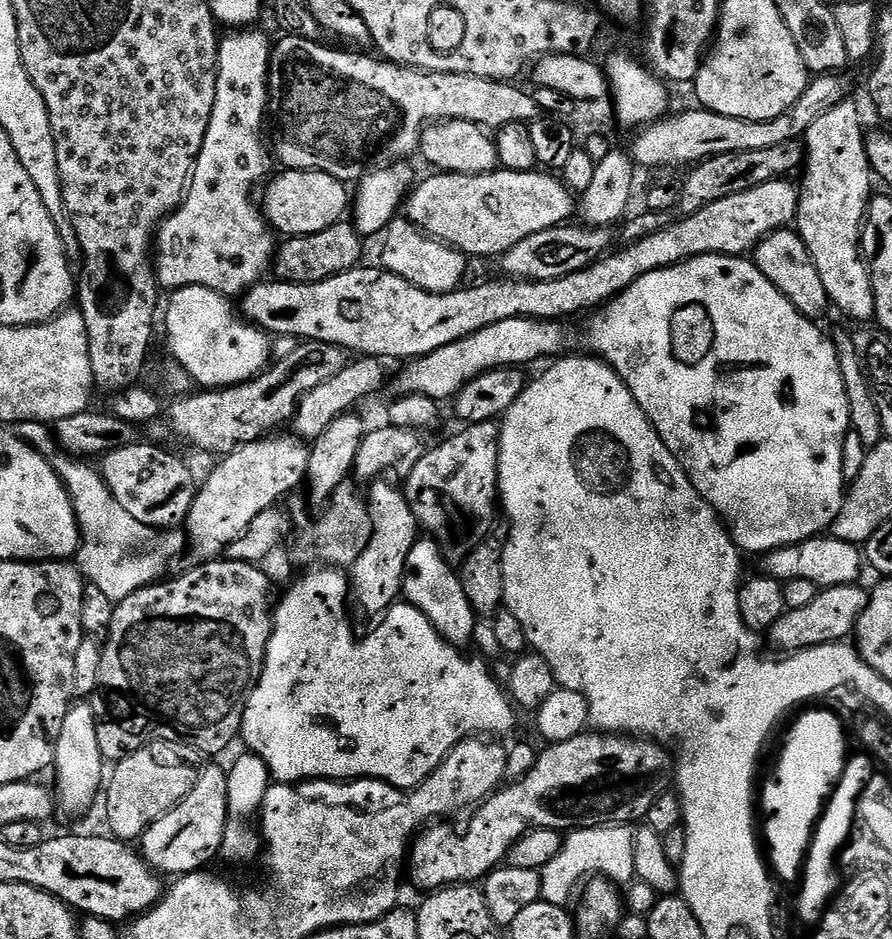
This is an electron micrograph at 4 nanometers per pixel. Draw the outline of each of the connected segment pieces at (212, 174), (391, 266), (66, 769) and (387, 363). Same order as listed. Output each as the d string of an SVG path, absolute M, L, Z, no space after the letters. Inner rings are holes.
M232 30L220 41L210 126L184 199L175 212L160 222L154 241L154 267L161 289L202 286L217 292L220 272L216 270L216 260L222 254L236 252L236 248L240 252L248 248L248 260L256 260L256 272L248 272L248 280L259 281L260 264L274 260L278 251L277 233L261 205L252 201L256 184L263 185L274 172L274 156L264 149L263 136L272 44L262 33L252 31L256 30Z
M397 216L384 231L381 267L406 278L412 285L432 293L453 292L462 283L469 257L445 244L435 240L427 233L421 232L415 223L406 216Z
M88 702L73 703L62 722L62 730L58 734L56 743L54 773L56 772L56 784L60 787L59 803L61 800L68 808L90 807L96 791L99 788L101 791L102 781L106 776L104 767L106 767L106 761L102 750L98 750L98 730L92 705Z
M360 356L353 359L345 368L338 370L338 374L330 378L330 382L322 382L322 386L314 386L314 390L300 397L300 404L294 413L295 435L306 442L317 440L326 430L326 426L334 422L334 418L353 411L359 400L374 395L384 383L385 387L397 371L397 365L389 356Z

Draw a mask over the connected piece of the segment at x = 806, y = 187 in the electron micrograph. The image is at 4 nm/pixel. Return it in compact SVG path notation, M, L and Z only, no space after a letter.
M855 99L844 100L838 106L826 110L810 130L804 135L804 184L800 188L800 206L794 221L795 231L800 233L806 250L810 250L810 258L814 266L818 266L818 275L822 277L822 286L826 286L831 307L837 308L844 316L857 320L857 325L864 326L876 319L874 306L874 286L870 278L868 262L860 247L860 236L864 232L864 219L868 213L868 203L872 201L872 163L866 154L866 127L860 121L860 108Z

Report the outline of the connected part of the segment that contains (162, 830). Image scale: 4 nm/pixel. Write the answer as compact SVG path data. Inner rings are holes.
M208 763L201 767L194 790L144 831L142 855L152 869L179 878L189 872L201 871L212 859L220 856L222 838L228 825L227 785L228 773L223 767L220 769L218 765Z

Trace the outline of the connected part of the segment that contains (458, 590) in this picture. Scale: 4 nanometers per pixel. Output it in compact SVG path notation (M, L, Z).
M431 538L417 539L416 545L406 558L404 571L404 587L402 596L407 603L413 604L438 630L438 634L448 644L465 646L472 640L476 632L478 617L470 606L470 598L466 598L466 590L462 586L453 561L444 555L444 549L439 542Z

